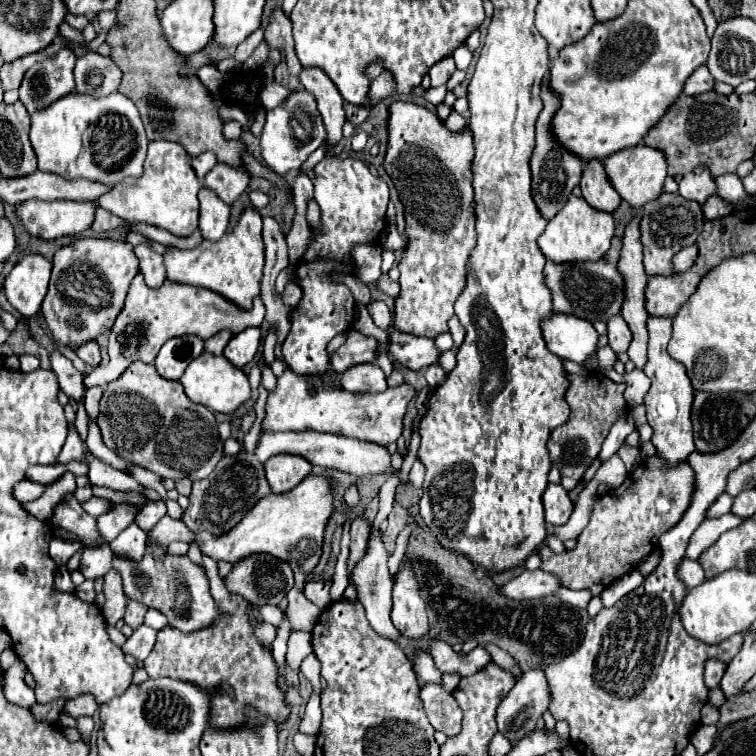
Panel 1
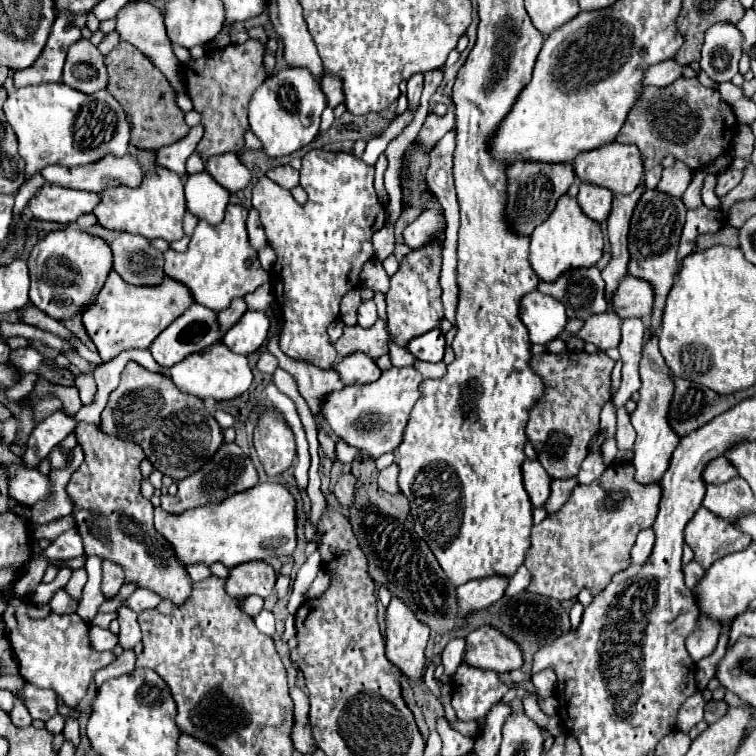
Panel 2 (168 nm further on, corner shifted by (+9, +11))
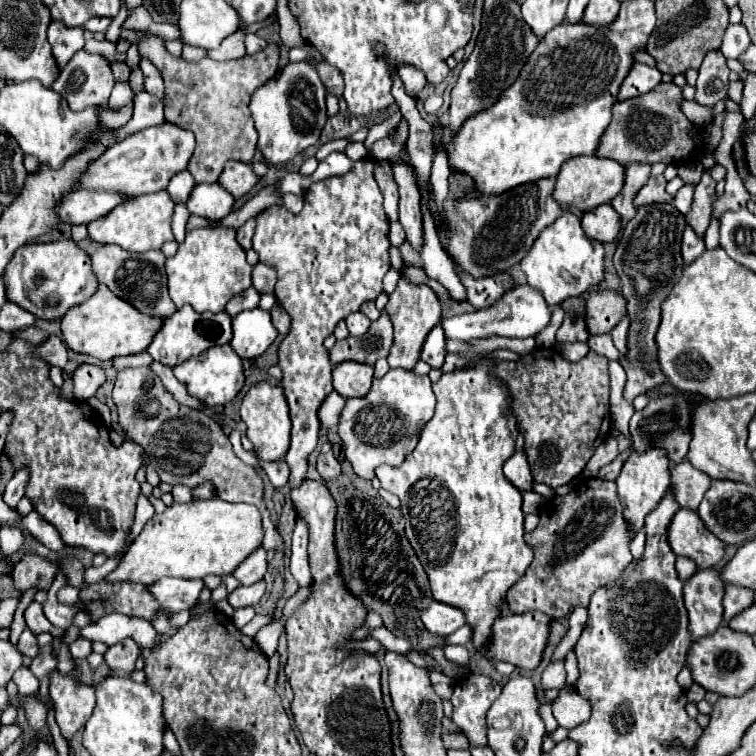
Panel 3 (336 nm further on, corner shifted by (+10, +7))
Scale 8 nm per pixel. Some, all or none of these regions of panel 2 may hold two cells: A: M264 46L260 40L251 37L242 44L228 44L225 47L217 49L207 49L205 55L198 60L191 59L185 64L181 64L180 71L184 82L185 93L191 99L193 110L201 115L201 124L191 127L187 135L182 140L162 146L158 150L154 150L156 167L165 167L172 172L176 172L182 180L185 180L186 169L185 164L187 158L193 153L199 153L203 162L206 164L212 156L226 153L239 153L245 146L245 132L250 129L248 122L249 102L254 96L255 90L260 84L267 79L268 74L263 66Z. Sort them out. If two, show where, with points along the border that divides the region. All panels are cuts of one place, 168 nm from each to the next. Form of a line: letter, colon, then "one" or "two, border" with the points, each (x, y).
A: two, border (200, 124), (203, 132), (196, 144), (195, 152)

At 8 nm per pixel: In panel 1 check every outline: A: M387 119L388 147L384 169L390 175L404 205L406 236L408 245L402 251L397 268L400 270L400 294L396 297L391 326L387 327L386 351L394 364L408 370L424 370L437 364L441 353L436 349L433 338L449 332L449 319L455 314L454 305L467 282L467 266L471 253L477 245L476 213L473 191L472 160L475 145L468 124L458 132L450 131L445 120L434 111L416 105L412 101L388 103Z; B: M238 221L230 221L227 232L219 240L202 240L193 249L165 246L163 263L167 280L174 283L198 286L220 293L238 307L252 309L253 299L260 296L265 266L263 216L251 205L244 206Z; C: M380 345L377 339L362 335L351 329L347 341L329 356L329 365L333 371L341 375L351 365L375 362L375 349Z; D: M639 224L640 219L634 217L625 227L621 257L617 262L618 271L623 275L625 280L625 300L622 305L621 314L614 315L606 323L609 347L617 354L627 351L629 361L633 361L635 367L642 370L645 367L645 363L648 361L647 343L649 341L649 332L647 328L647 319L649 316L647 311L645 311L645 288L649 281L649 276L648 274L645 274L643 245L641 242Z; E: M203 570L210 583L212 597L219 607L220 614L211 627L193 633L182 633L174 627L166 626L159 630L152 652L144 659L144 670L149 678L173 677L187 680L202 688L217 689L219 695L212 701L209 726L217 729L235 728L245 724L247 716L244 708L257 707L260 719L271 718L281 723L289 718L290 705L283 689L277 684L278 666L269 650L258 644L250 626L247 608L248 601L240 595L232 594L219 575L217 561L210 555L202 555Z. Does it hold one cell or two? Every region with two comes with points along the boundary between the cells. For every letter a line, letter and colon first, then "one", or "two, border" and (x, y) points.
A: two, border (392, 322), (399, 330), (432, 339)
B: one
C: one
D: two, border (621, 313), (632, 336), (627, 350)
E: one

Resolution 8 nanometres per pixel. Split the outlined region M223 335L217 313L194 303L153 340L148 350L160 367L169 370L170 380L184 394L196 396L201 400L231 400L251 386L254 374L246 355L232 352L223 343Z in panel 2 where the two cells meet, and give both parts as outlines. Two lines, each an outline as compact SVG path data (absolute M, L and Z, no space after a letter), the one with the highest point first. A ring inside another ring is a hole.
M194 303L153 340L148 350L151 351L153 358L159 363L160 367L168 369L181 362L181 360L187 359L187 356L201 352L205 348L211 347L212 344L221 342L223 335L217 313L206 308L206 306Z
M223 341L187 356L187 359L181 360L168 370L170 380L175 383L175 386L178 386L184 394L196 396L201 400L212 398L216 401L225 401L237 398L251 386L254 378L246 355L232 352Z

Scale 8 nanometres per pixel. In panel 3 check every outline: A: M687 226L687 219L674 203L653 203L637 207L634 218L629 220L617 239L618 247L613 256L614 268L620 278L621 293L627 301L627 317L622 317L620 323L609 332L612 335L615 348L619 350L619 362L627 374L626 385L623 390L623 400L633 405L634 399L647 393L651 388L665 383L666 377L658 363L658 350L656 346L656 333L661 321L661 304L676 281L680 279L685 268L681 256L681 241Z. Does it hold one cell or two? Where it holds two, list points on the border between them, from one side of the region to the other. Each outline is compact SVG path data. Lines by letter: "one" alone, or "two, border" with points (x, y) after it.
A: two, border (627, 317), (629, 320), (629, 329), (627, 331), (628, 351), (625, 357), (619, 360)

